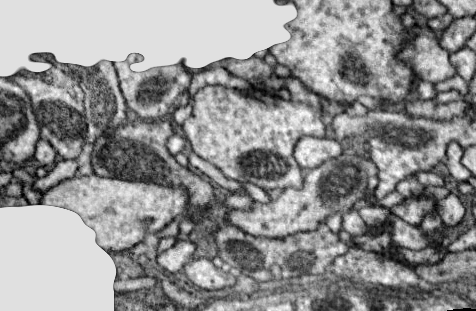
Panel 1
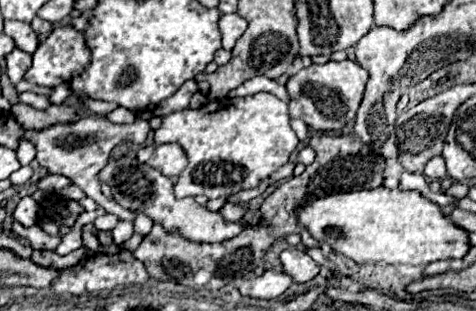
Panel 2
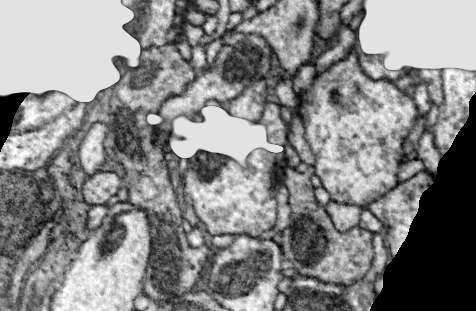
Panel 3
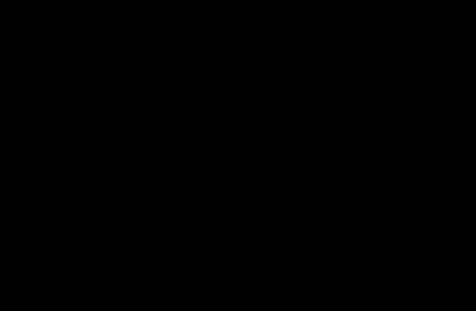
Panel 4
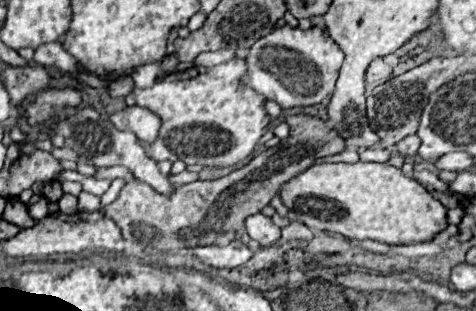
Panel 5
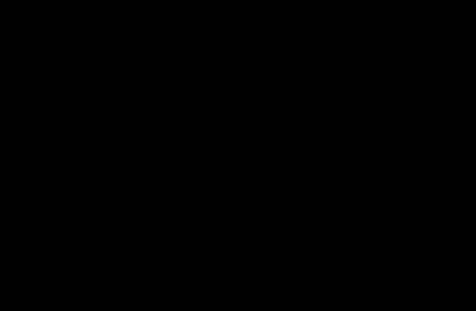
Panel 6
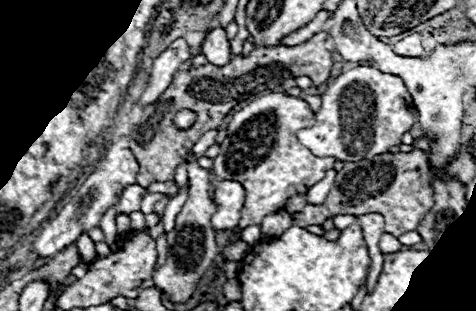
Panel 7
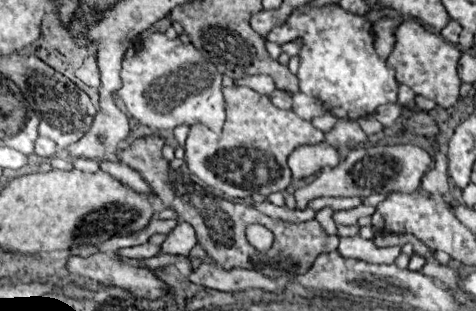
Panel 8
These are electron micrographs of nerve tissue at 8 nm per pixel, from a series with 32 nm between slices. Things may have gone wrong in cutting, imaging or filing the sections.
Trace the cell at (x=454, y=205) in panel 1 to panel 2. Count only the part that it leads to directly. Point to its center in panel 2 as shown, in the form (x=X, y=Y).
(x=26, y=212)

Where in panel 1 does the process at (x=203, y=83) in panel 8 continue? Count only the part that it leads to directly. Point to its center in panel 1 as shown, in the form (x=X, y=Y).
(x=153, y=86)

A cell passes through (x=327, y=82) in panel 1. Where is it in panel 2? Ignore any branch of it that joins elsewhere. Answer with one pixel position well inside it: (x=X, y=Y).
(x=142, y=51)

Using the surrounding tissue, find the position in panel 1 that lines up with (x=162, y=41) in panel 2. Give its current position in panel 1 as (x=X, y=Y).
(x=320, y=34)

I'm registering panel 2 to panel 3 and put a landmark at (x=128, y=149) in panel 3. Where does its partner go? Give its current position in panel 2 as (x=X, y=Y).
(x=251, y=253)

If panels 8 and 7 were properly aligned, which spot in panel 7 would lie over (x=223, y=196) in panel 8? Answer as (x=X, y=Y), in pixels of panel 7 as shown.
(x=237, y=108)

